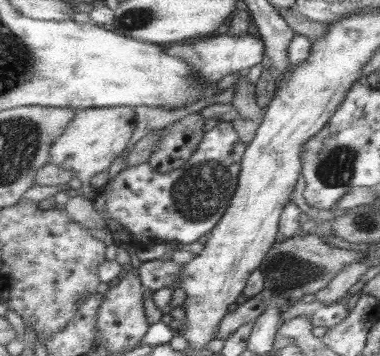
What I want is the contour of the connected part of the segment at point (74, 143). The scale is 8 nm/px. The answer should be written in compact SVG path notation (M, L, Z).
M133 106L97 107L79 109L76 118L64 134L52 146L52 163L71 170L82 182L85 198L94 194L92 178L95 174L108 170L111 163L129 144L129 138L137 125L137 114Z

